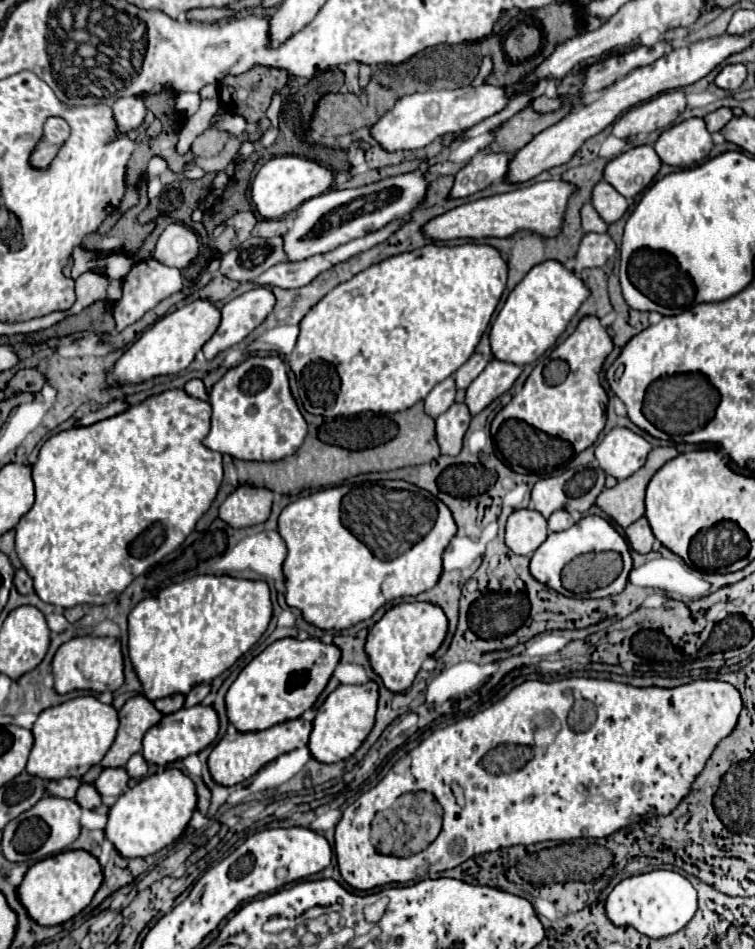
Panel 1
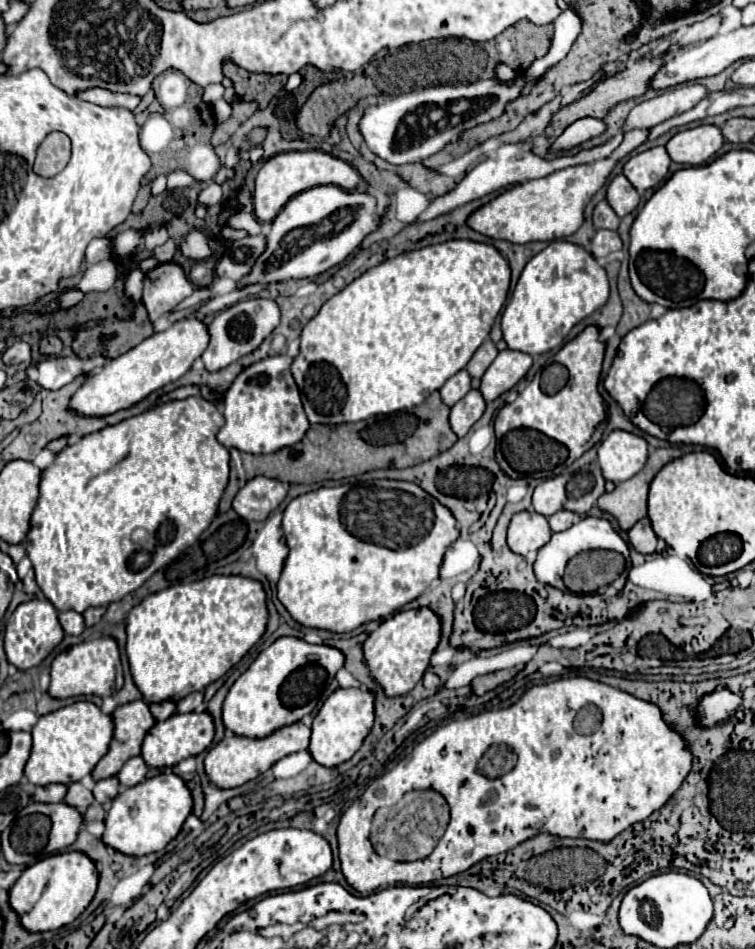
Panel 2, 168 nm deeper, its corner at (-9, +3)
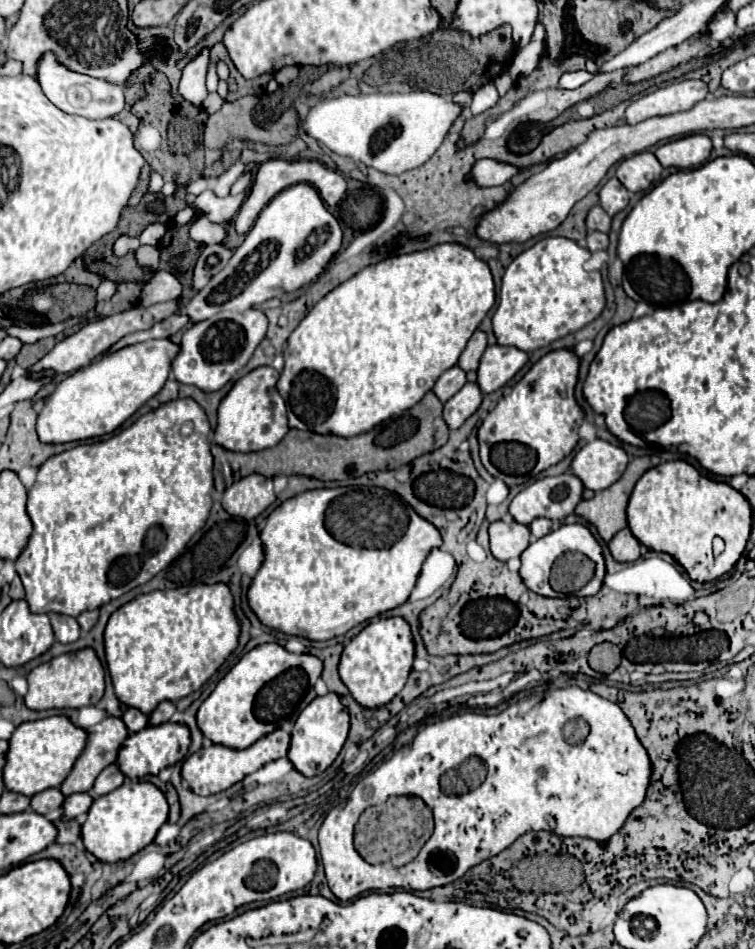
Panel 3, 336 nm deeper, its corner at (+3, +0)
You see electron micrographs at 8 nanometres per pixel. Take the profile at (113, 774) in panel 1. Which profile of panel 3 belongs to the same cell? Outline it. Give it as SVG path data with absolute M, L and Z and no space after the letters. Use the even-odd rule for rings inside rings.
M74 793L70 797L66 797L64 803L64 817L66 819L84 819L88 815L88 809L92 805L92 795L90 793Z

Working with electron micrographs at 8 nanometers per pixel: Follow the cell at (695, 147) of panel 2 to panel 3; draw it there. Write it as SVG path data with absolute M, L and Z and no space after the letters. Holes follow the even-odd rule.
M694 133L660 145L654 155L662 163L662 167L692 169L706 161L710 157L710 151L712 151L710 137L706 137L704 133Z

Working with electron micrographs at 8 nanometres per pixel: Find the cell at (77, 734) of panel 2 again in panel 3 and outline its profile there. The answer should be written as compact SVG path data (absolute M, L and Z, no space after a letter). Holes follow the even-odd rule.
M52 715L18 725L10 737L10 749L6 755L6 789L32 797L50 787L60 787L62 779L70 775L74 763L78 761L78 755L82 755L82 747L86 747L86 735L88 733L82 727L76 727L66 715Z

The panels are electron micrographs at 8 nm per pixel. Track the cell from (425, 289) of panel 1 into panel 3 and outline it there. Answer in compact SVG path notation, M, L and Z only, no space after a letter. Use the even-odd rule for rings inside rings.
M442 243L442 245L436 245L432 249L404 253L404 255L388 257L384 261L368 265L366 269L356 273L352 279L348 279L342 285L338 285L336 289L332 289L324 299L320 299L312 307L312 311L300 321L300 325L292 331L292 335L288 337L286 351L284 351L284 361L286 363L284 363L284 369L280 373L280 379L278 379L278 391L280 391L282 399L286 401L290 427L308 429L308 431L322 433L322 435L330 433L330 435L340 435L340 437L352 437L352 435L370 431L372 427L376 427L384 419L390 419L394 415L400 415L404 411L408 411L410 407L414 407L424 397L426 391L430 391L434 387L436 379L446 369L450 369L458 363L460 353L464 351L464 347L470 341L472 333L478 329L480 321L492 309L494 299L496 299L496 289L494 289L494 279L492 279L490 267L484 261L480 261L472 253L472 249L468 249L464 245L458 245L458 243Z

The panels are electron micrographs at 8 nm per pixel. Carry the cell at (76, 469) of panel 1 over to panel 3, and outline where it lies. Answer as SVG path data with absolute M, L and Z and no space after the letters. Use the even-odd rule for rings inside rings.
M176 399L160 405L158 409L142 415L138 421L134 421L130 427L124 431L112 435L106 441L96 441L96 443L86 443L86 445L76 445L68 451L62 451L54 457L50 457L38 471L38 479L28 491L28 515L32 519L32 535L28 539L28 545L16 559L16 571L24 583L26 589L26 601L30 605L32 613L64 613L70 617L78 617L82 611L92 611L98 609L112 599L128 593L130 589L150 581L158 571L162 571L166 565L170 565L182 551L188 547L188 541L192 535L204 527L210 507L212 507L212 453L210 453L210 435L212 427L210 421L204 413L204 409L194 401L194 399Z

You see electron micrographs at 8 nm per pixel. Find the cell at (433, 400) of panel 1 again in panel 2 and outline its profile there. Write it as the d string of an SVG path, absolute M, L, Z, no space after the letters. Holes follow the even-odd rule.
M460 370L458 374L454 374L450 380L446 380L446 384L440 388L440 396L442 402L446 406L454 406L460 398L464 398L470 392L470 374L466 370Z

